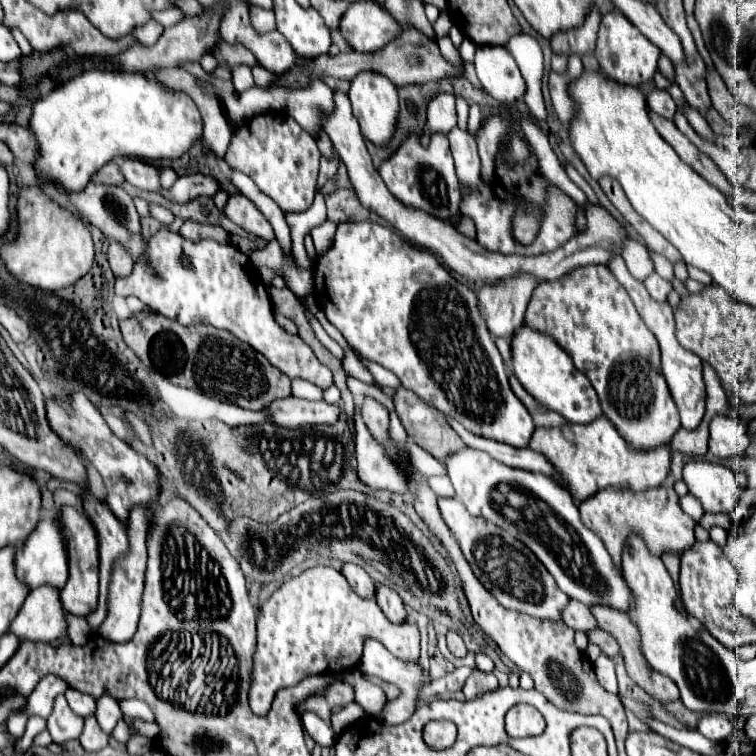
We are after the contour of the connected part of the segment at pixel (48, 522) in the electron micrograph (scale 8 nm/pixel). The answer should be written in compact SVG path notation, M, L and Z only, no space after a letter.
M42 519L36 529L30 533L26 543L16 549L14 557L14 567L16 567L16 577L22 581L26 587L42 587L50 585L54 589L62 589L68 579L68 563L66 563L66 545L64 537L60 533L60 527L54 519Z

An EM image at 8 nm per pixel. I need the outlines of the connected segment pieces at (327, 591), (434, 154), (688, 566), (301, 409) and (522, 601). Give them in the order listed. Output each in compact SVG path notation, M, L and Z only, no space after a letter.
M318 565L312 569L306 569L302 575L290 579L284 583L278 591L272 593L272 597L262 605L262 613L256 621L258 627L258 649L254 655L254 677L251 679L249 690L249 705L256 715L266 715L270 710L276 692L286 687L298 685L302 679L320 675L329 671L341 673L349 668L356 667L360 663L362 655L362 641L366 637L374 637L382 641L390 653L404 661L417 661L420 657L420 631L418 625L404 621L404 623L392 623L386 619L382 609L378 607L376 599L364 599L360 597L346 581L340 571L328 565Z
M408 133L396 153L390 159L382 161L378 173L390 193L398 197L404 205L414 205L444 221L460 211L460 191L454 157L450 157L450 143L446 141L444 133L434 133L428 147L420 143L418 133Z
M696 541L690 549L682 553L682 563L680 563L680 591L682 591L682 601L684 609L700 619L706 629L726 647L736 649L740 645L752 643L752 631L748 635L746 629L752 629L752 621L746 619L748 625L740 623L738 631L738 609L734 605L734 583L736 583L736 571L728 557L722 553L722 547L718 547L714 541Z
M286 397L270 403L272 421L282 427L300 429L306 425L334 425L340 419L340 403L326 401L308 401Z
M438 499L438 507L446 525L458 535L460 549L470 561L474 575L498 599L502 607L538 619L562 621L562 607L570 603L570 597L558 589L554 577L538 561L538 557L534 557L534 553L522 545L522 541L510 537L510 533L504 529L498 529L498 525L470 515L458 499Z

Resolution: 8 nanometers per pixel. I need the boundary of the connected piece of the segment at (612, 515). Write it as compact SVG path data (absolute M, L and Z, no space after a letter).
M654 487L646 489L642 493L630 493L630 489L602 489L602 493L596 493L596 497L590 497L580 503L580 517L582 523L592 529L610 551L616 565L620 565L620 553L622 545L632 529L636 529L648 543L650 551L656 555L662 555L664 551L678 551L682 553L686 547L690 547L694 539L694 519L688 517L680 507L680 497L674 489L666 487Z

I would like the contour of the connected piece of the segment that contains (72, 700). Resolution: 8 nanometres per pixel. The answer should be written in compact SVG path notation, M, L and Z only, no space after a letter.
M68 689L66 693L66 699L68 699L68 705L70 709L80 715L80 717L90 717L96 713L96 697L94 695L88 695L88 693L82 693L82 691L76 691L76 689Z

